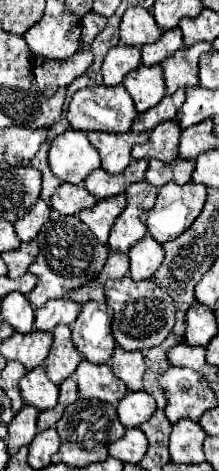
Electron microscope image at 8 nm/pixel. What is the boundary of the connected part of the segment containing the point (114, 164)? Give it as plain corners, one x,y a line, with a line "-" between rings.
125,132
125,134
87,134
91,144
101,156
101,168
109,174
121,174
131,160
131,148
135,144
145,144
149,132

